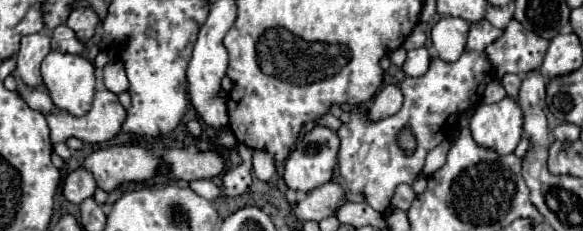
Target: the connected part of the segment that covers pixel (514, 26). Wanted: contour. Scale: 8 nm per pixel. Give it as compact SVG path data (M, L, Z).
M511 19L505 33L497 43L489 45L489 61L493 63L495 75L503 77L505 73L515 73L519 77L527 75L541 67L549 41L525 31L521 23Z

